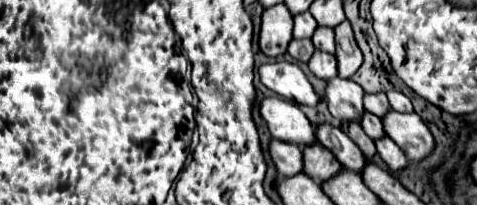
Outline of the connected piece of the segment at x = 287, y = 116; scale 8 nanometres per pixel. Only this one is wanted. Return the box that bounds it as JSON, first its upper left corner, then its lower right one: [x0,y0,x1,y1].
[259,97,315,147]

